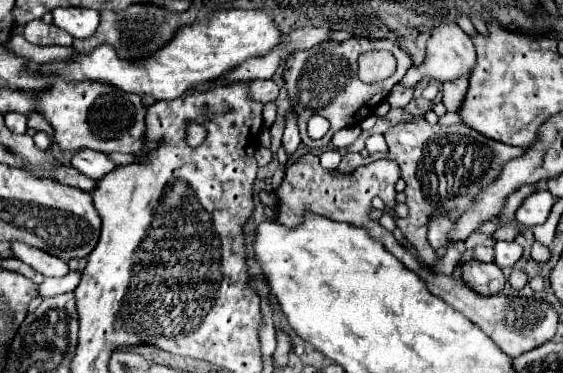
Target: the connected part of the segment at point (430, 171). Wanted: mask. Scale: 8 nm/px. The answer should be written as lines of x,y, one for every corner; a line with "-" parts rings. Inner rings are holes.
423,118
395,124
383,134
383,138
389,146
387,152
375,152
375,154
369,154
367,158
363,158
361,154
345,154
335,172
347,174
355,166
361,166
379,158
395,160
401,166
401,178
407,184
405,194
407,194
407,206
409,206
409,216
398,217
397,227
401,228
403,236
415,246
419,258
431,270
449,276
453,268
462,262
462,254
446,253
443,258
439,258
427,242
429,222
441,216
449,218
451,222
457,222
461,214
467,212
475,196
501,174
505,162
523,156
525,150
503,144
503,142
495,142
463,122
451,124
451,126
441,126
441,124
431,126

